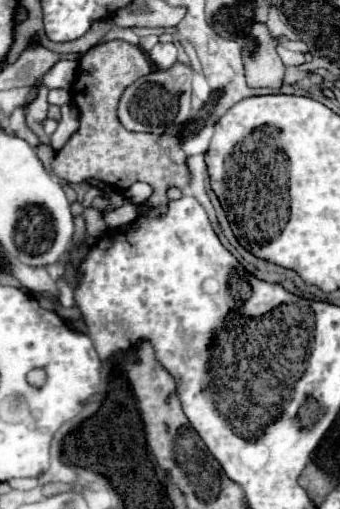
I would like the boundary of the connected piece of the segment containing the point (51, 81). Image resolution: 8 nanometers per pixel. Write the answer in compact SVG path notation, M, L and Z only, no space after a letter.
M63 59L62 62L57 62L42 76L42 84L48 89L63 88L70 90L75 81L77 70L77 61Z

